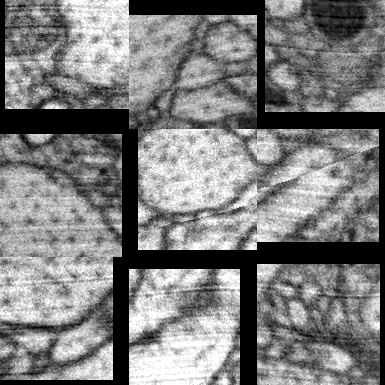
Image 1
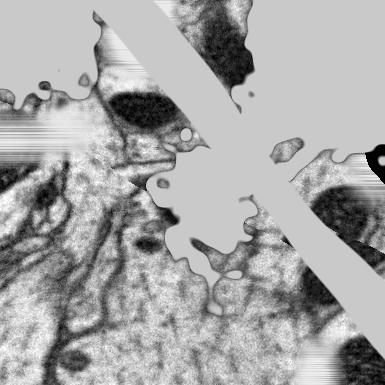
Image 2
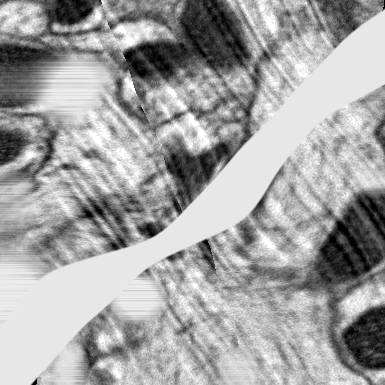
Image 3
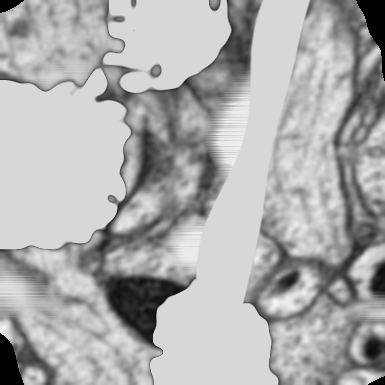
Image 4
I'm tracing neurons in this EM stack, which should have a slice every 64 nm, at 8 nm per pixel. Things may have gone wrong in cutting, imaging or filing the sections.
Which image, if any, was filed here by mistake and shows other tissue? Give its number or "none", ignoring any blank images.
1

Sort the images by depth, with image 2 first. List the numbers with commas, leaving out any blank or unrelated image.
2, 3, 4

